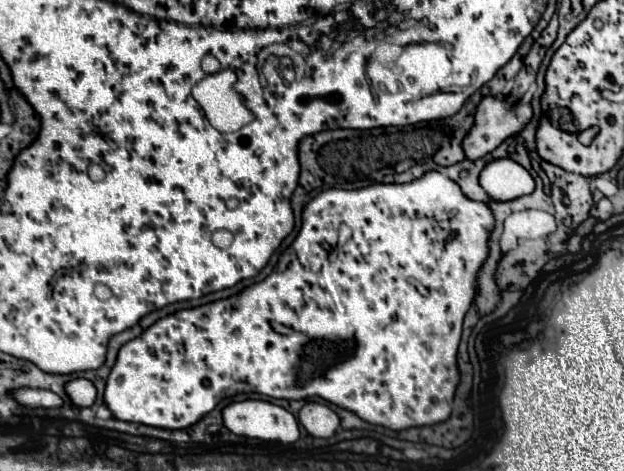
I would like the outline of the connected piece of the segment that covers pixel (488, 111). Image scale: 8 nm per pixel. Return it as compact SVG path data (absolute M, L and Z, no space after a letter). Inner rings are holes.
M483 97L475 111L475 123L461 141L465 157L475 161L487 155L503 139L519 133L531 115L531 105L509 105L505 99Z

